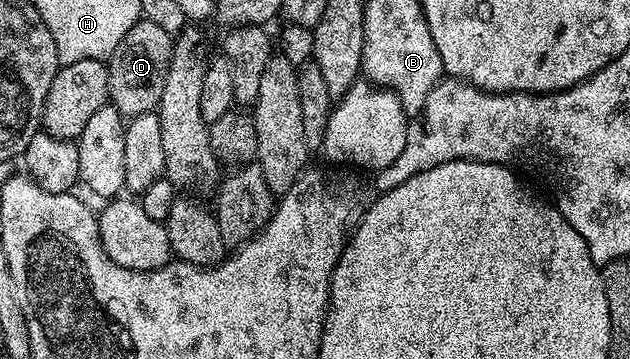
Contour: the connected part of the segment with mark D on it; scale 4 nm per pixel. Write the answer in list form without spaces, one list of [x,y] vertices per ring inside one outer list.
[[[145,19],[138,20],[128,31],[128,35],[120,39],[120,43],[108,58],[109,104],[112,108],[126,119],[155,112],[164,95],[170,57],[173,53],[172,34],[164,31],[164,27],[156,27],[156,23]]]

